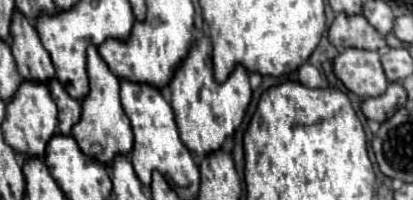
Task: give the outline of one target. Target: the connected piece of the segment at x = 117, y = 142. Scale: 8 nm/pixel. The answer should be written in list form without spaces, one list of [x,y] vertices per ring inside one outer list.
[[[90,45],[88,49],[88,79],[90,79],[90,93],[82,101],[82,119],[72,129],[72,137],[76,139],[82,153],[90,159],[96,159],[104,165],[112,165],[112,157],[116,155],[130,155],[134,149],[134,135],[128,117],[124,115],[124,109],[120,105],[120,81],[108,65],[98,55],[98,49]]]

